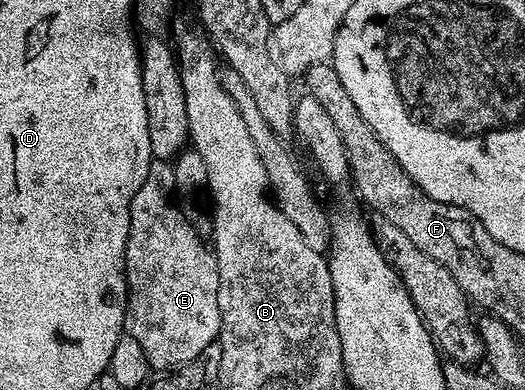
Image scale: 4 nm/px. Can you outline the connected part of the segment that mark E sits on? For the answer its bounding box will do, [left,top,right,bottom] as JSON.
[125,160,220,371]

